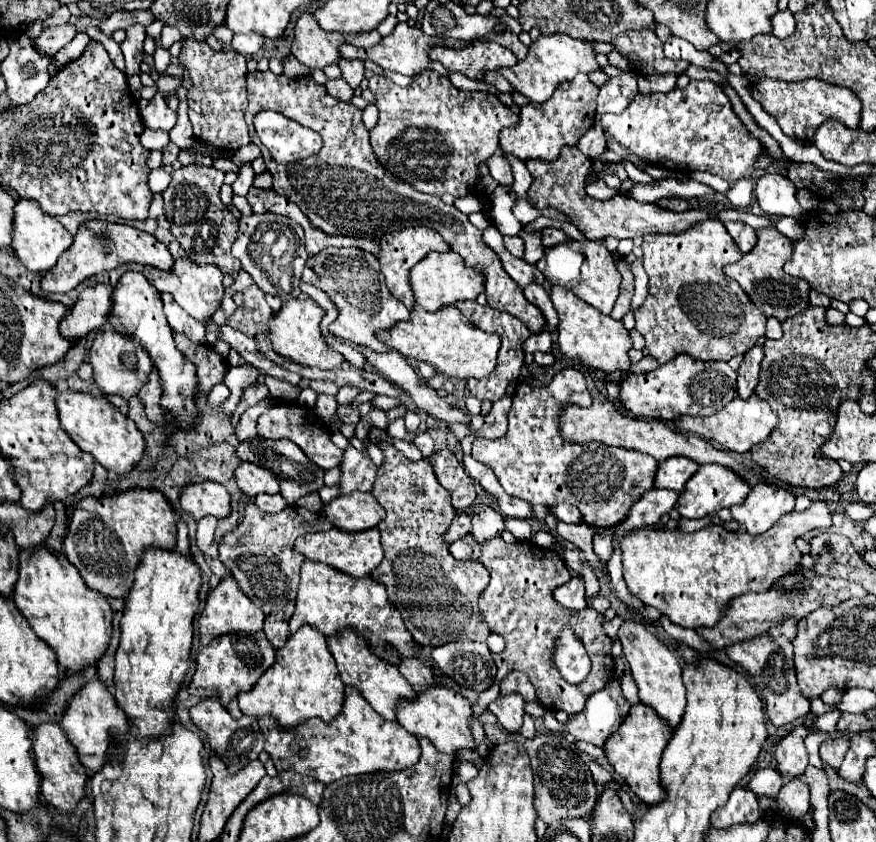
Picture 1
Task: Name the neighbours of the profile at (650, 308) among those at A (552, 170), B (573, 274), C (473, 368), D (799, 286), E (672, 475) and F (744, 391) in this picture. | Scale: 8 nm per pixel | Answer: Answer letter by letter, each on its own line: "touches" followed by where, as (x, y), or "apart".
A: touches (679, 231)
B: apart
C: apart
D: touches (741, 286)
E: apart
F: touches (749, 349)

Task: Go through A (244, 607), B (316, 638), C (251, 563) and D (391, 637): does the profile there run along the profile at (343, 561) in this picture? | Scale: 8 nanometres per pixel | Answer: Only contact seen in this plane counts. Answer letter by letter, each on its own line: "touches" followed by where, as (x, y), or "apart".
A: apart
B: apart
C: touches (304, 534)
D: touches (337, 568)

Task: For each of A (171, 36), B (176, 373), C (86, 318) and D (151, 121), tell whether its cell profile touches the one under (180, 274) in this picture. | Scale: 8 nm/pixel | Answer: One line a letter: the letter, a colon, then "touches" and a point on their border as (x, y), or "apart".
A: apart
B: touches (150, 283)
C: apart
D: apart

